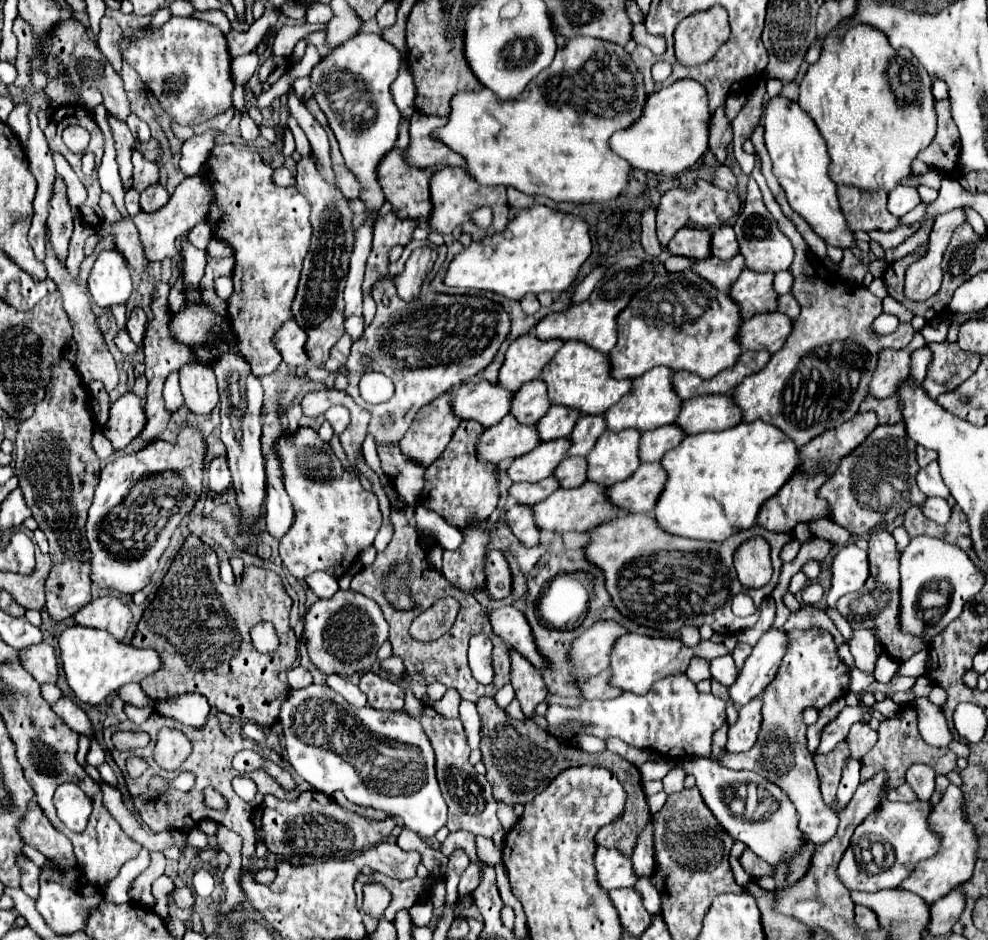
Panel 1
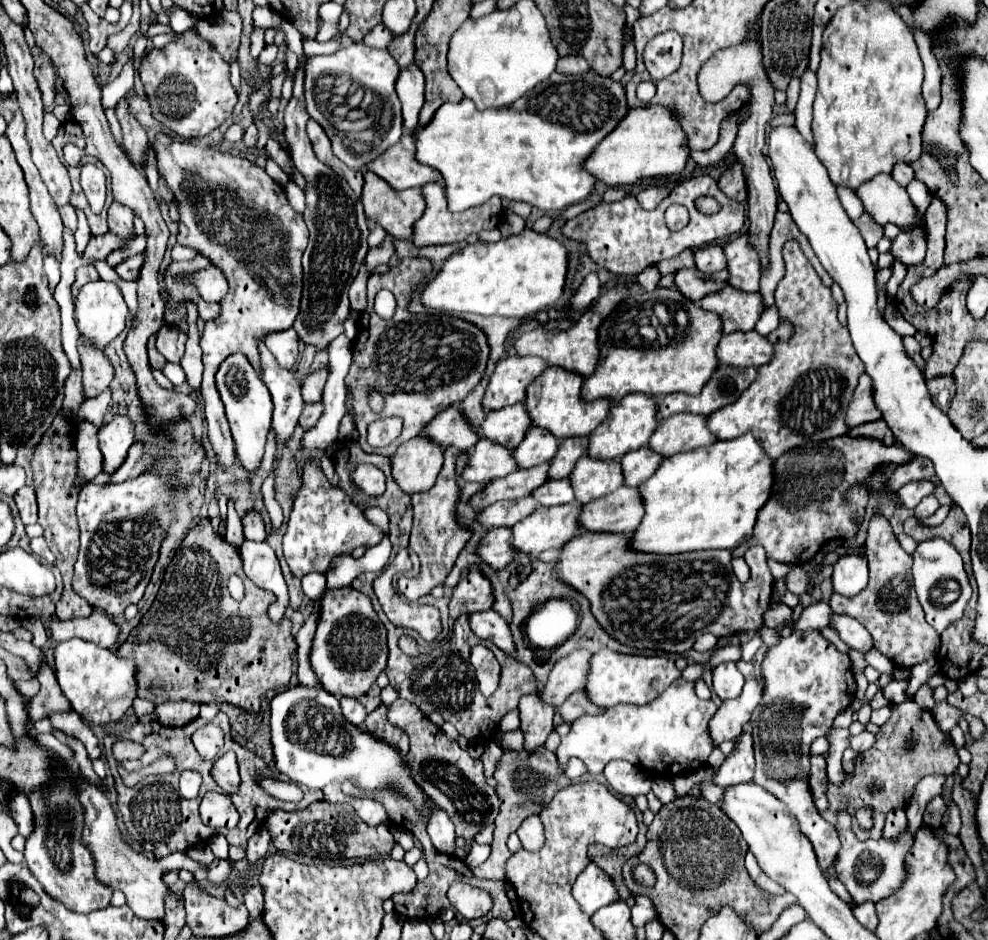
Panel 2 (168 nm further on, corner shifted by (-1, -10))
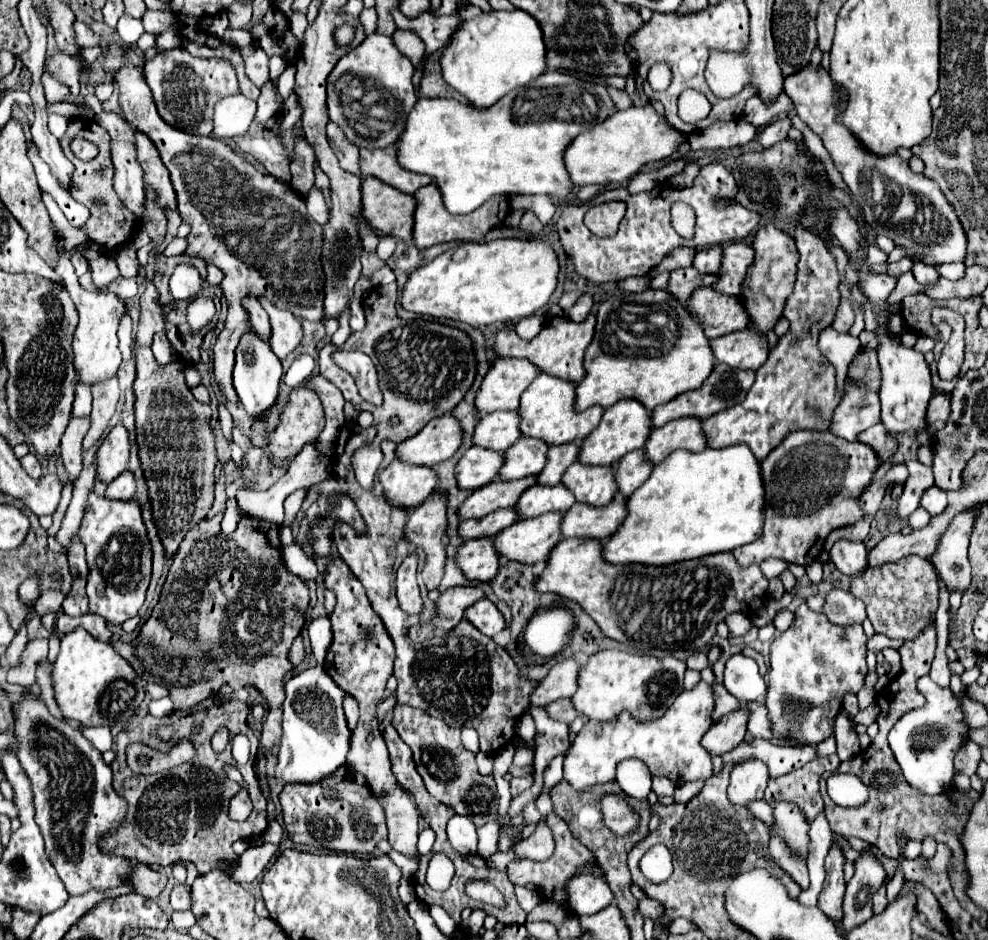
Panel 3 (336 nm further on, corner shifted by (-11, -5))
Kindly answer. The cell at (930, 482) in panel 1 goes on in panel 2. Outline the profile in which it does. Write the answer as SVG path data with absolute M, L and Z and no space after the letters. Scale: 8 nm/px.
M921 479L921 481L909 481L907 485L903 485L899 491L897 491L897 499L899 499L899 505L905 507L905 509L915 509L917 503L925 497L933 493L933 483L927 481L927 479Z

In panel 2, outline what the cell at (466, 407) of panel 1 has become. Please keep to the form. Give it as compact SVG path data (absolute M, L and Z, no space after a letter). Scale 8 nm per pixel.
M453 405L453 409L445 409L445 413L439 413L433 421L429 421L423 429L423 437L437 443L441 449L455 447L459 451L467 451L479 441L479 435L467 425L457 405Z

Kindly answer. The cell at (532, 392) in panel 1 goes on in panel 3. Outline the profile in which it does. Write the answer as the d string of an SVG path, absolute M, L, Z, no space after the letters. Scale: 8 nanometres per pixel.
M503 410L495 414L485 414L475 428L473 442L483 448L505 452L521 436L519 416L521 416L519 410Z

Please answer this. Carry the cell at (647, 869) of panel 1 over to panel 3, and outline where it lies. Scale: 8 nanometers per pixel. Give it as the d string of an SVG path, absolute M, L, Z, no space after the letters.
M643 898L639 902L639 910L645 918L651 918L651 920L659 920L665 914L665 906L653 898Z

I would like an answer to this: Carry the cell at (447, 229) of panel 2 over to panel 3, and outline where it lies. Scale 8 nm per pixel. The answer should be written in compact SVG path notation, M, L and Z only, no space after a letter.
M435 184L423 186L419 188L419 192L415 192L417 198L417 210L415 210L415 228L413 228L413 240L415 246L419 250L429 248L433 244L443 244L443 242L451 242L451 240L471 240L471 242L481 242L485 238L485 234L495 228L497 224L503 222L503 218L509 212L509 202L507 196L497 196L495 200L487 200L487 204L479 206L479 210L467 214L467 216L455 216L449 214L447 208L443 206L443 194Z

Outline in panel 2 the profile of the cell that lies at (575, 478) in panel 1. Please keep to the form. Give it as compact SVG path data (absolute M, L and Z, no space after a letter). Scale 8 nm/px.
M553 479L553 481L545 481L541 487L537 487L533 491L533 497L543 507L563 505L563 503L573 501L573 487L571 487L569 479Z

